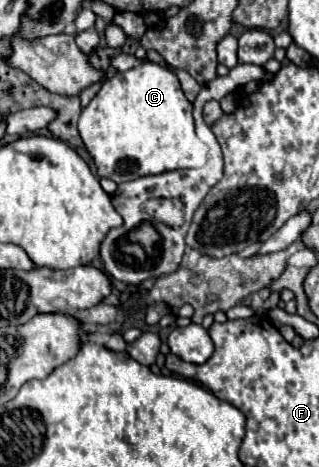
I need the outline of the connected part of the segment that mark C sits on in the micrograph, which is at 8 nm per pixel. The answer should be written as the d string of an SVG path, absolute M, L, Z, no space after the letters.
M143 63L107 79L91 103L81 111L79 135L95 161L97 175L115 183L173 169L203 167L209 147L199 141L193 125L191 103L185 99L177 77L157 65Z

